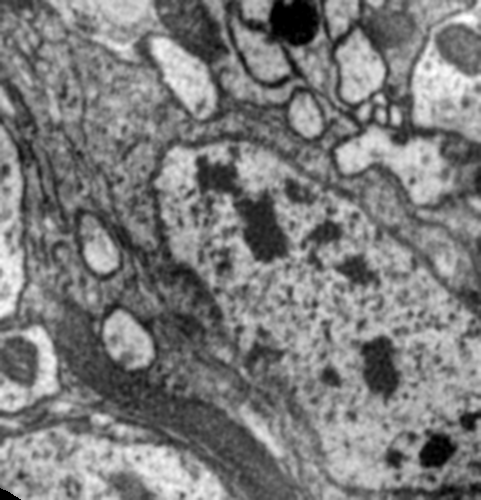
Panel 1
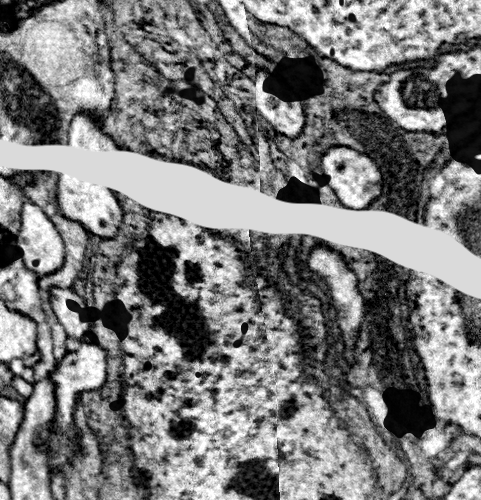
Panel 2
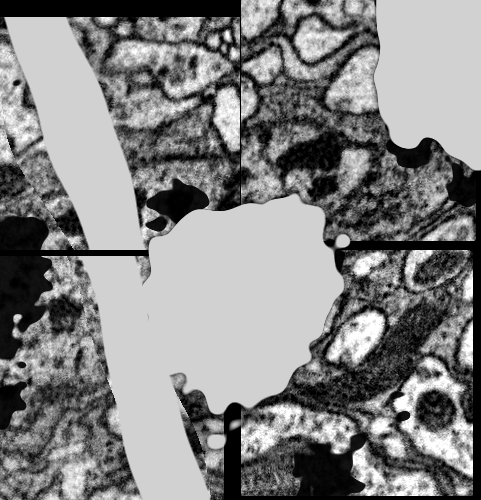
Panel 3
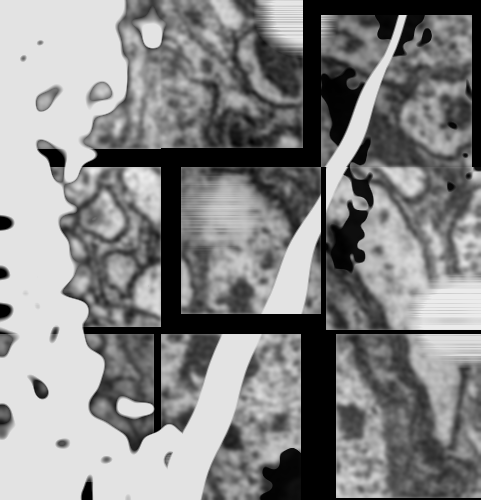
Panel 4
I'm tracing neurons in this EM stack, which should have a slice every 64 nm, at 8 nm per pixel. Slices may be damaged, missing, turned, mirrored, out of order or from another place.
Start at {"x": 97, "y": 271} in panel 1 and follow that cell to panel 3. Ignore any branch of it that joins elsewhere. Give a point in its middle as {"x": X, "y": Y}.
{"x": 434, "y": 260}

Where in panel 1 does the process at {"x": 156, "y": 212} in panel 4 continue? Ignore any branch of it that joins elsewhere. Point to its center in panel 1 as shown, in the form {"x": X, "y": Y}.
{"x": 185, "y": 73}

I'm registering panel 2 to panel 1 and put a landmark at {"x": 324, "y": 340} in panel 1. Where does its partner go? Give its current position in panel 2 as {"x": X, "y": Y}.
{"x": 261, "y": 425}

